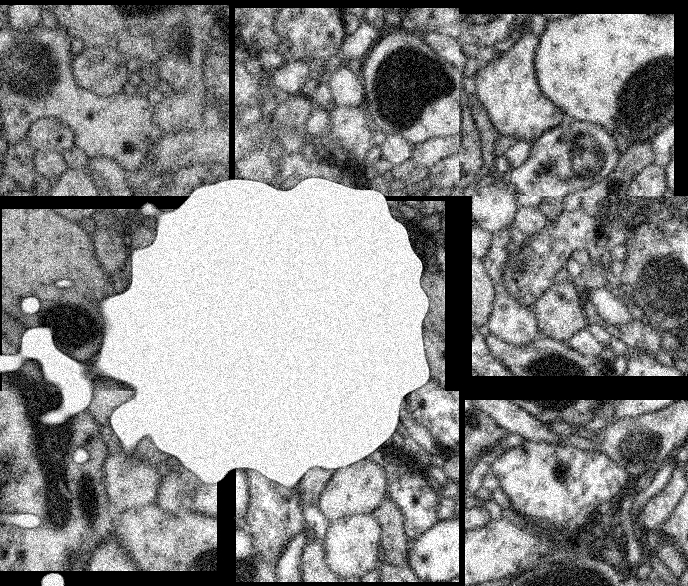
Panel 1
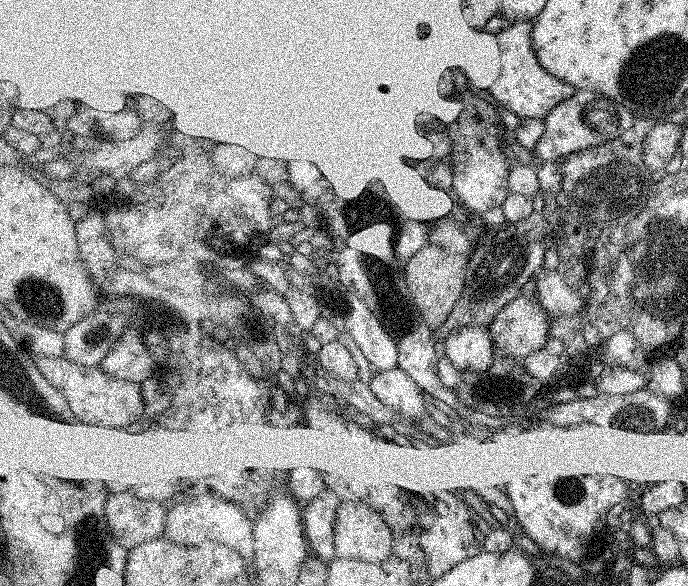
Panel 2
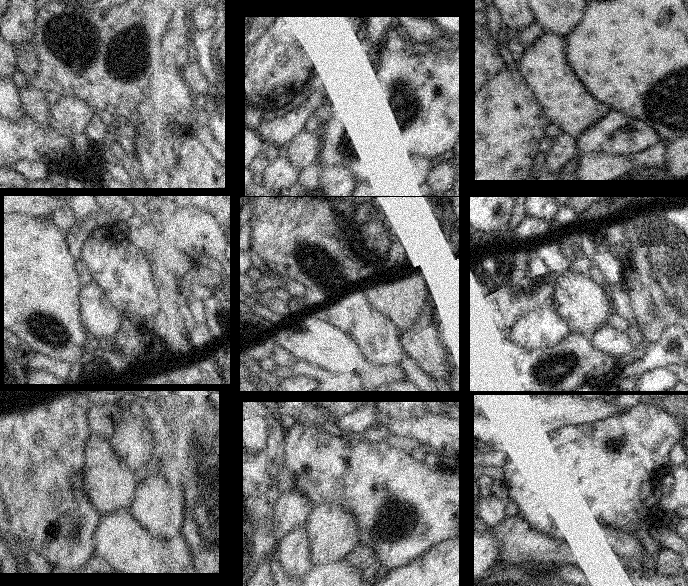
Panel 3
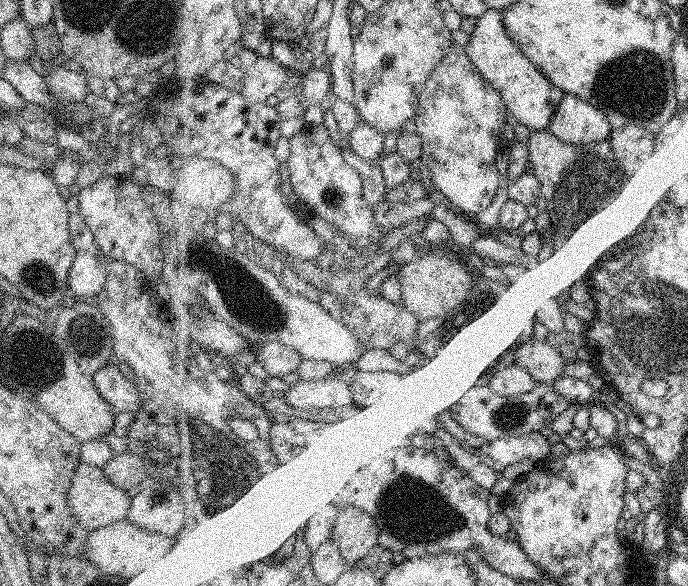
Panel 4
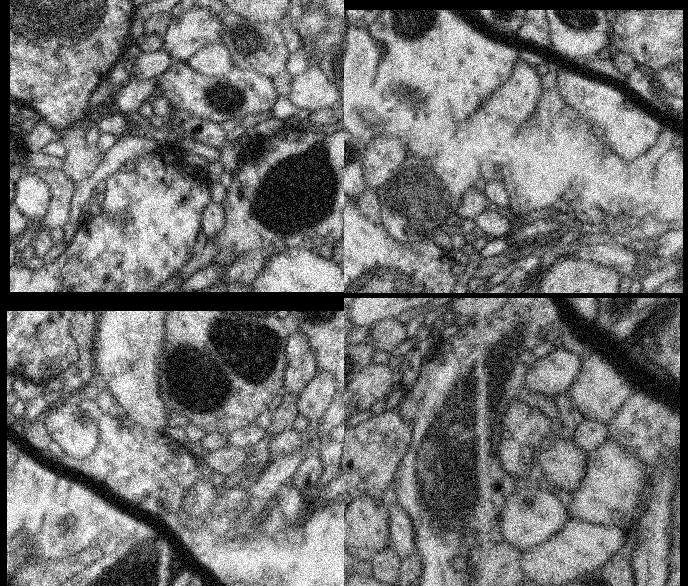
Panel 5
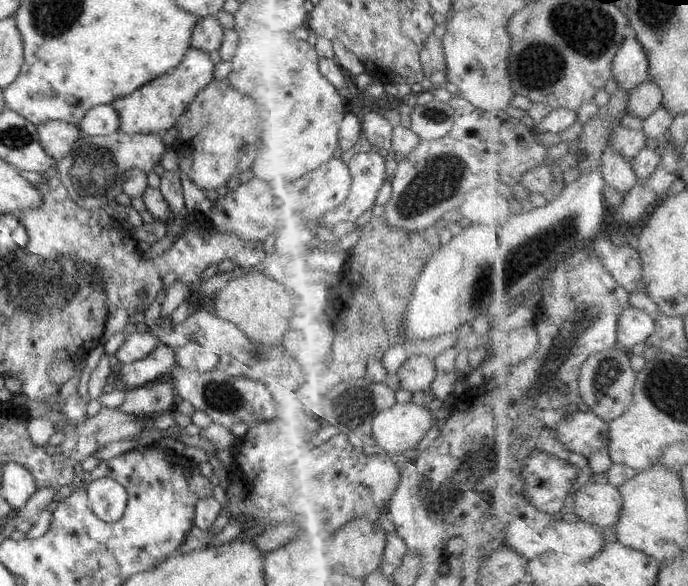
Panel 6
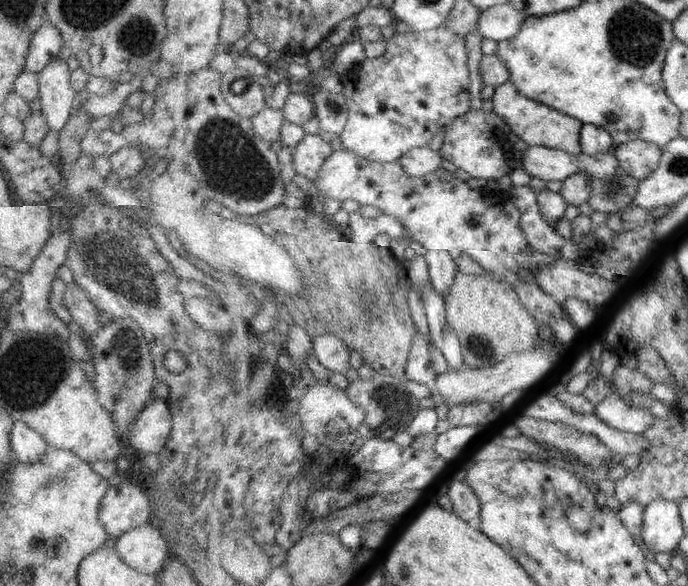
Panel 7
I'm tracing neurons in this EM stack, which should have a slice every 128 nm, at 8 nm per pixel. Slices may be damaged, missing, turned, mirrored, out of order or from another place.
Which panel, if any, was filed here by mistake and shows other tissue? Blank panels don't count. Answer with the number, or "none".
none

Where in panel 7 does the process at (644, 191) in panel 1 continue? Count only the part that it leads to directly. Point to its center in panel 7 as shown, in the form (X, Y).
(640, 158)

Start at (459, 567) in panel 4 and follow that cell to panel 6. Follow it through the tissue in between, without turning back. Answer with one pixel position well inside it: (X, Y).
(300, 579)

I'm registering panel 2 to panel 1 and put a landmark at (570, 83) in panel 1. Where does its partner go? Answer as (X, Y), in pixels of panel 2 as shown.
(579, 52)

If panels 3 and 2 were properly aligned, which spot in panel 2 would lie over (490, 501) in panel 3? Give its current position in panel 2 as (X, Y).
(504, 537)

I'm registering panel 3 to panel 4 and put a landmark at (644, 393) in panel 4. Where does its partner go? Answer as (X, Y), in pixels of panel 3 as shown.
(679, 351)

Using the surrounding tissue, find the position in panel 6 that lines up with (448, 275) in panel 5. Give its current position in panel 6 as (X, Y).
(128, 266)

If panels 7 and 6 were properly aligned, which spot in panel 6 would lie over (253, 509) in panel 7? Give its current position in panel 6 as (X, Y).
(431, 498)

